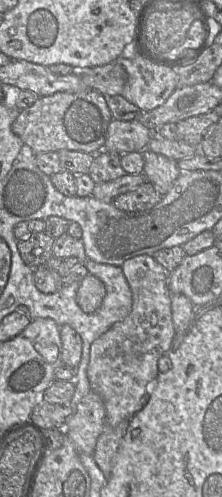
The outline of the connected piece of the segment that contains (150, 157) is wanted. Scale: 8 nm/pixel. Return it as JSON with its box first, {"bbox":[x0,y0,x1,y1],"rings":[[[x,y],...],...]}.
{"bbox":[143,149,182,195],"rings":[[[149,149],[143,150],[145,166],[143,174],[148,182],[163,195],[167,194],[182,171],[177,161]]]}

